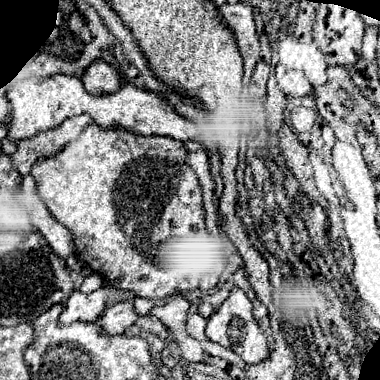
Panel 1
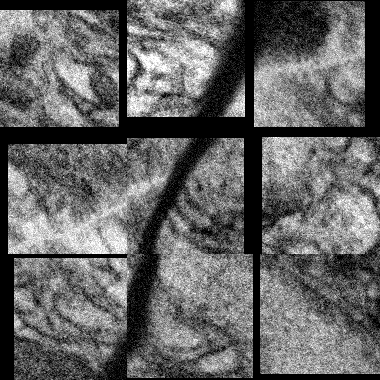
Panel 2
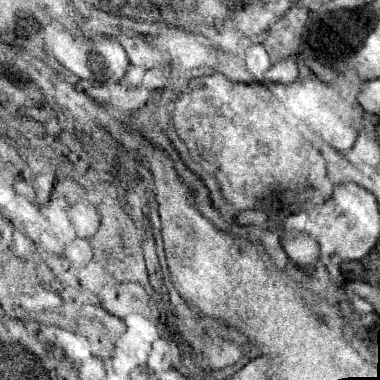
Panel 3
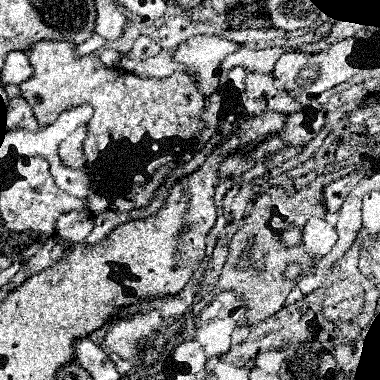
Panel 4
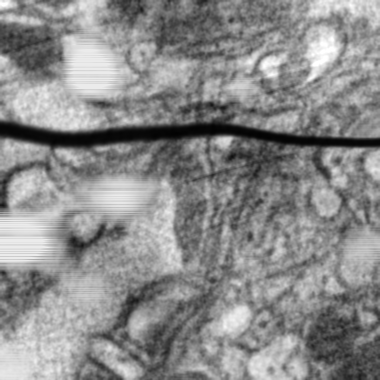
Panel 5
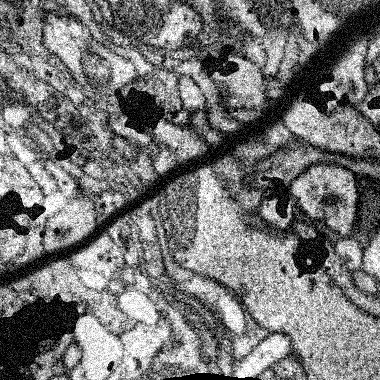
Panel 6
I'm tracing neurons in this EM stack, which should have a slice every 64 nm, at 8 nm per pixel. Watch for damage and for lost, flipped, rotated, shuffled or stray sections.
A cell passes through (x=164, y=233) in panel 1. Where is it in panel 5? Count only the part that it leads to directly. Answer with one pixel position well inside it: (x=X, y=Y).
(x=41, y=111)

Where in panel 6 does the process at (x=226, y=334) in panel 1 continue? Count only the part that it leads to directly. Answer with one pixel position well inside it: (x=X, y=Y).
(x=96, y=68)

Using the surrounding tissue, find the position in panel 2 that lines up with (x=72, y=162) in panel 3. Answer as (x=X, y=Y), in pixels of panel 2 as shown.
(x=93, y=192)

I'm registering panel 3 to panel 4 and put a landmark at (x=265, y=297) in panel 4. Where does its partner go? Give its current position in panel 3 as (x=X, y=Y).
(x=98, y=284)

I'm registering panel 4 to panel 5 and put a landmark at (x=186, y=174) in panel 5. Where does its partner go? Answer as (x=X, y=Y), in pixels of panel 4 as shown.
(x=186, y=189)

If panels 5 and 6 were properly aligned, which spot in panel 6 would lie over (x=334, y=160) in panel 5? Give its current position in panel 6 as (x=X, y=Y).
(x=57, y=190)

